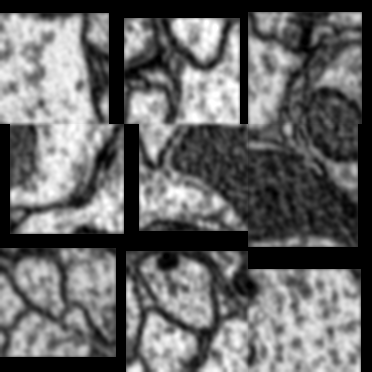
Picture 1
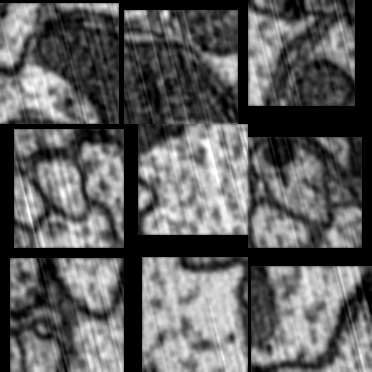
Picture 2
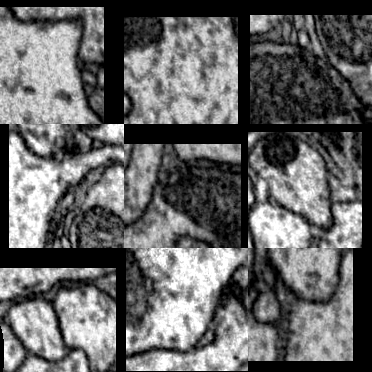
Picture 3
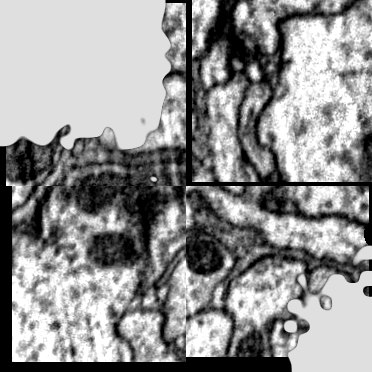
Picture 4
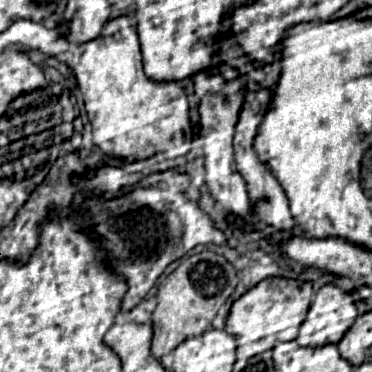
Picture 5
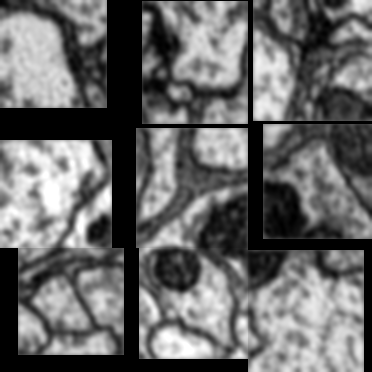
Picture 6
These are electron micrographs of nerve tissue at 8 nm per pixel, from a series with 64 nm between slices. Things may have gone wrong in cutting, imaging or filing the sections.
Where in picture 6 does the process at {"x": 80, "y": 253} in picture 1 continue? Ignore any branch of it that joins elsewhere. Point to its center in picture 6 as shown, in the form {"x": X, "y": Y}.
{"x": 115, "y": 298}

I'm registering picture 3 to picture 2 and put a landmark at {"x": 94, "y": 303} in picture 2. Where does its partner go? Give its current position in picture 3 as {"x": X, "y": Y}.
{"x": 313, "y": 283}

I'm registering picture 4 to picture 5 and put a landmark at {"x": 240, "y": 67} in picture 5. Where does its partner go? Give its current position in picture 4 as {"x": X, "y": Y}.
{"x": 246, "y": 62}

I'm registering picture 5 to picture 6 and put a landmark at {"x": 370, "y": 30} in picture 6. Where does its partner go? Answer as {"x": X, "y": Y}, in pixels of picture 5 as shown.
{"x": 6, "y": 33}

